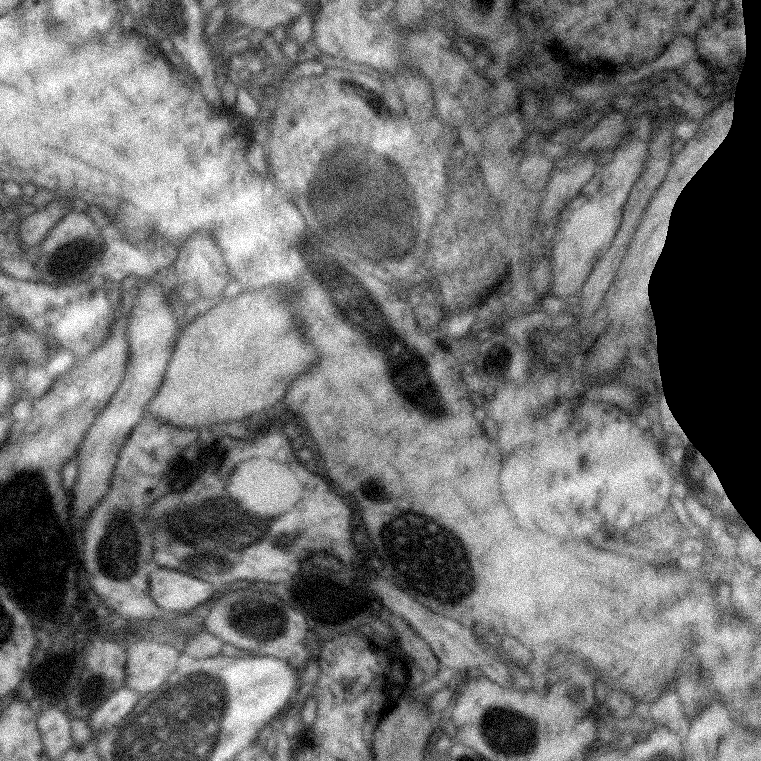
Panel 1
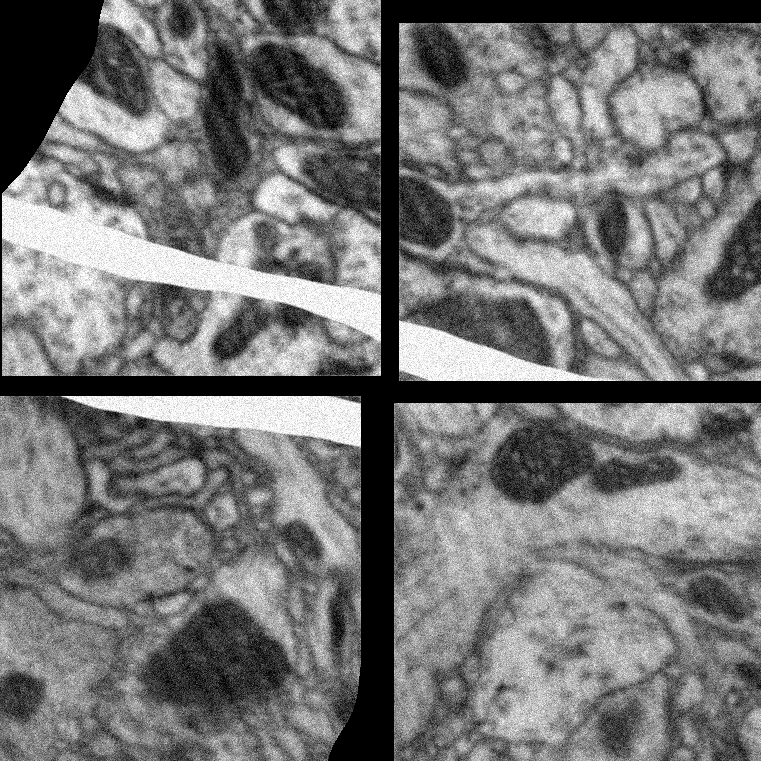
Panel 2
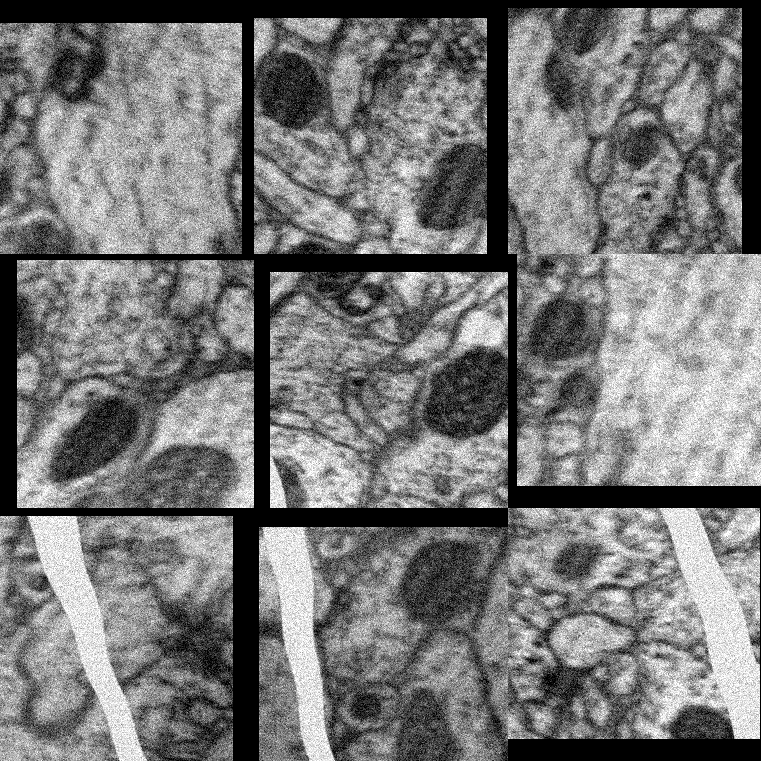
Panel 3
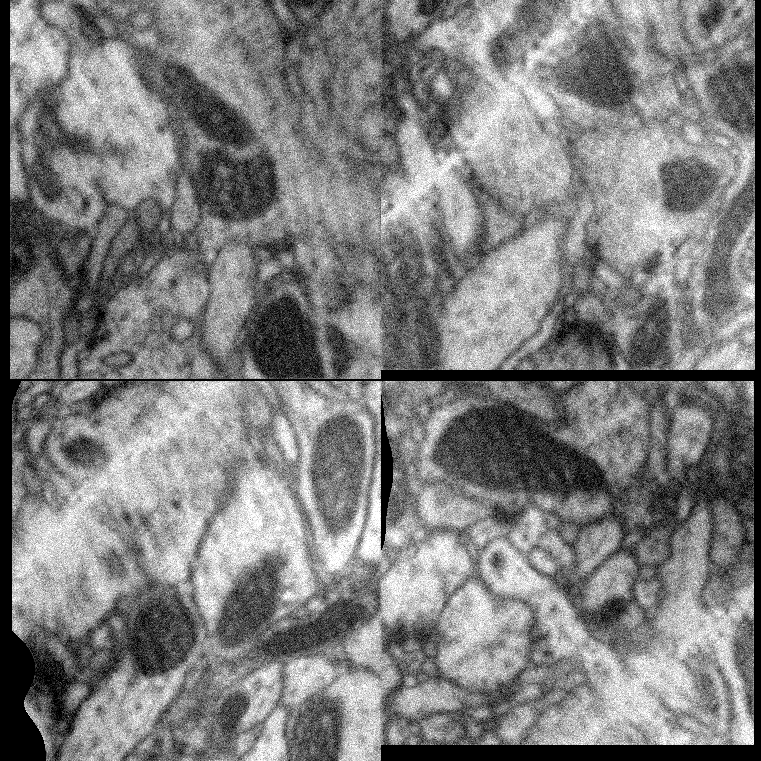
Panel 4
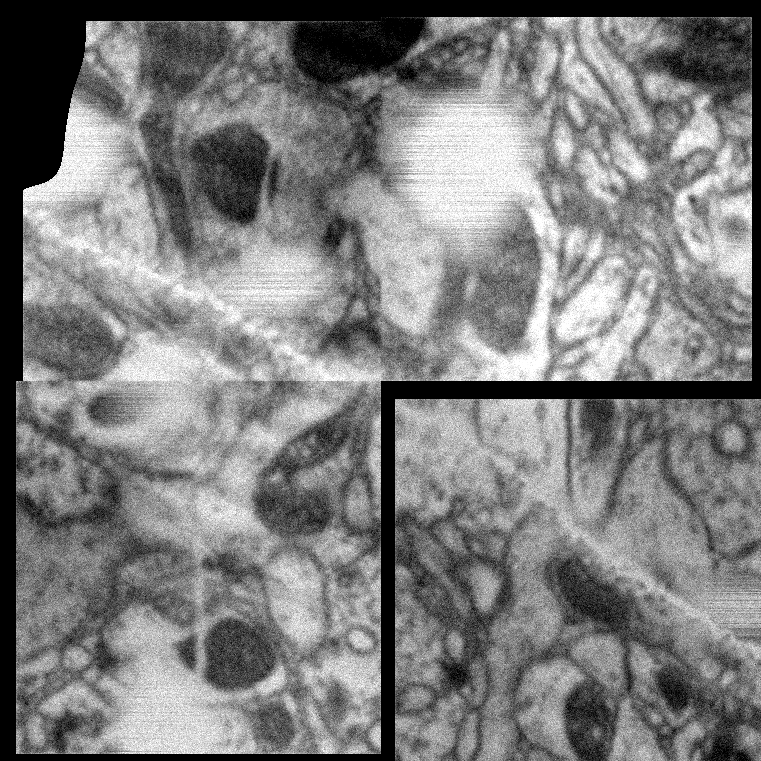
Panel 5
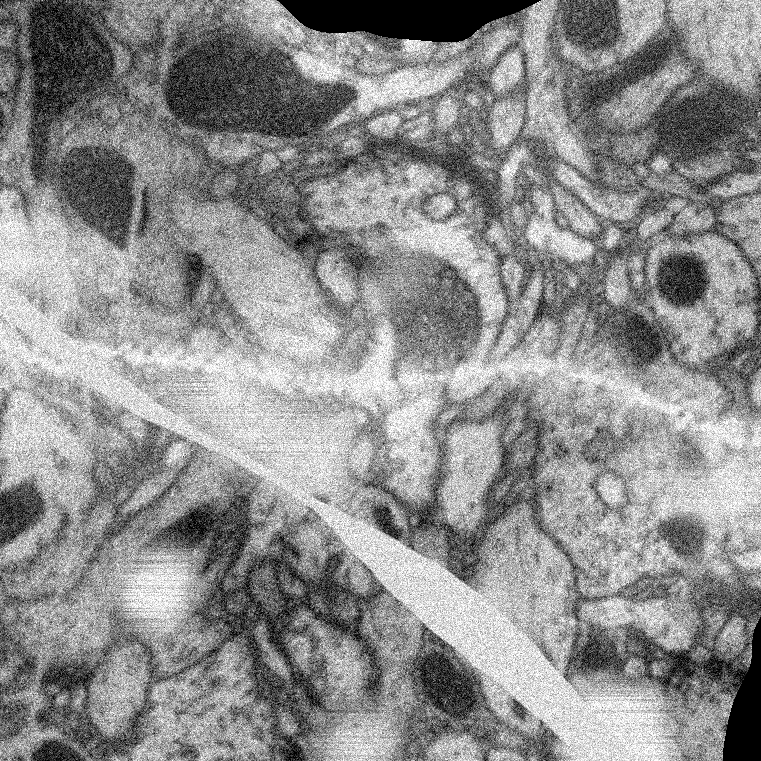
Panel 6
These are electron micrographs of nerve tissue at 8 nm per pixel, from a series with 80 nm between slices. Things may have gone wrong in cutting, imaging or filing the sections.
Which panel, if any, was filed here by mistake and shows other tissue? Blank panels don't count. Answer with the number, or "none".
3

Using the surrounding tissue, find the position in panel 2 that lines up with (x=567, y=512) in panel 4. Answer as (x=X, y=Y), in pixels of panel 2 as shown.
(x=714, y=239)

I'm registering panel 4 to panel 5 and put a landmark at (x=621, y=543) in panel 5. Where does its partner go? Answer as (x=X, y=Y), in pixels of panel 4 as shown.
(x=300, y=572)

